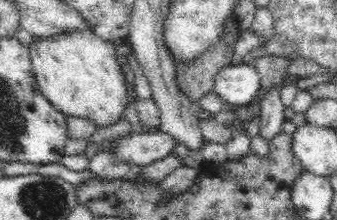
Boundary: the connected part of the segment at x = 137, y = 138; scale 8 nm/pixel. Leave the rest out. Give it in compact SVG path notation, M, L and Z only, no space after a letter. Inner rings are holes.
M158 130L148 133L132 133L112 141L104 151L112 151L129 164L145 166L172 153L176 141L172 135Z

